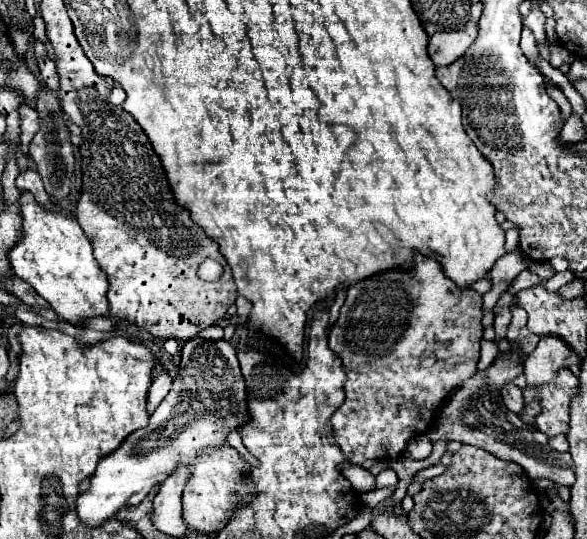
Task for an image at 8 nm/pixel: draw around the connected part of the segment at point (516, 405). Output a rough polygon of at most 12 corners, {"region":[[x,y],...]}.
{"region":[[513,383],[503,387],[509,411],[521,413],[523,393]]}

